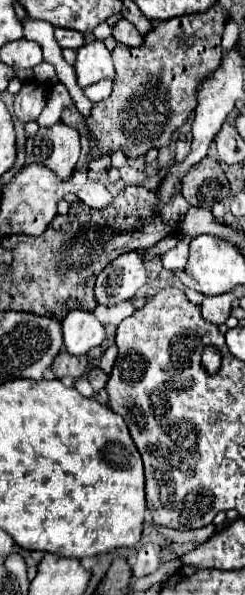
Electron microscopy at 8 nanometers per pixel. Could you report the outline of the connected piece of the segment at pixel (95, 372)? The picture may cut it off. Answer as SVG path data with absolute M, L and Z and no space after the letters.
M92 369L90 373L88 373L88 381L90 381L90 385L92 385L92 389L94 389L94 393L98 393L100 389L104 389L104 385L106 385L106 381L108 381L108 377L106 377L106 373L102 371L102 369Z

